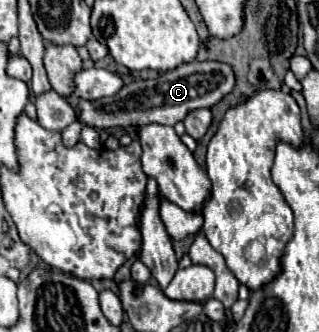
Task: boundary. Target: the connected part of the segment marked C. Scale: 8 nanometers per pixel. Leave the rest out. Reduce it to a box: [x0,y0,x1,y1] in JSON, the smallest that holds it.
[76,61,234,131]

